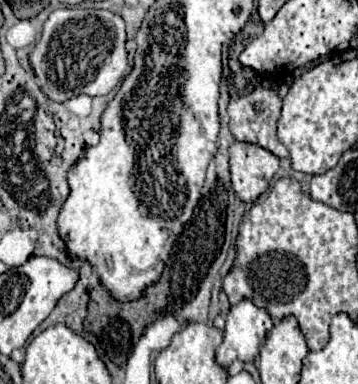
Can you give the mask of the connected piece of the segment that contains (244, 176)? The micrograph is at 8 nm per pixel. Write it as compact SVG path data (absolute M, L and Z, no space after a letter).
M235 142L229 148L229 158L235 194L243 202L255 202L269 188L269 180L279 168L279 158L269 150L247 142Z

